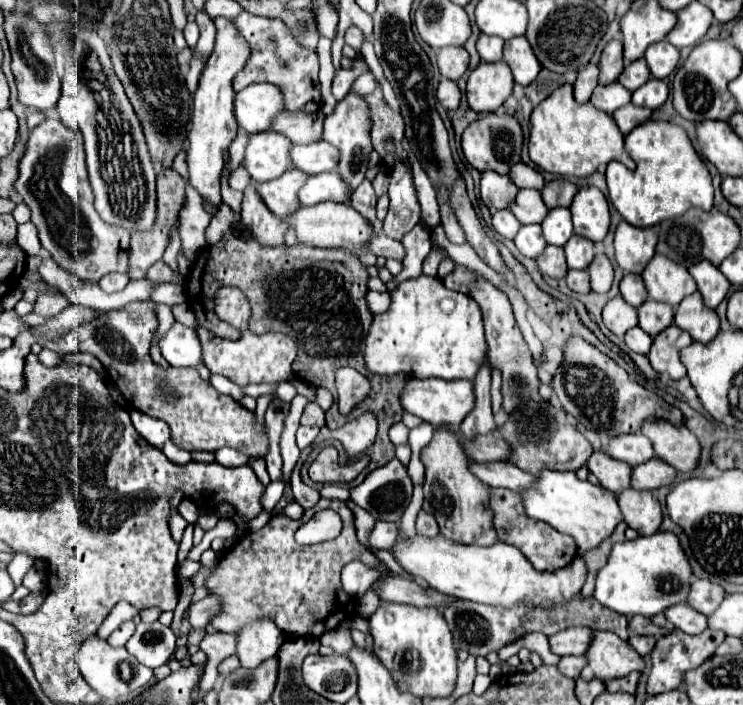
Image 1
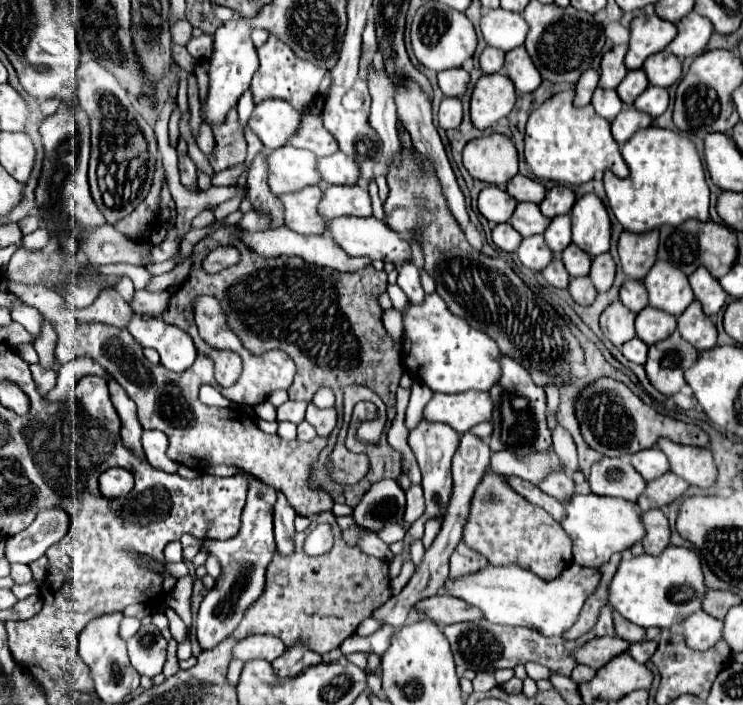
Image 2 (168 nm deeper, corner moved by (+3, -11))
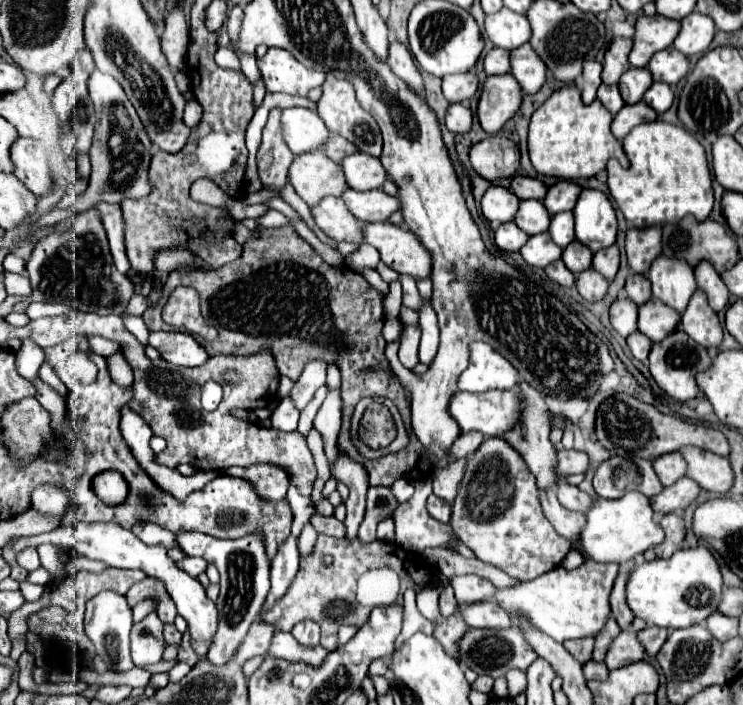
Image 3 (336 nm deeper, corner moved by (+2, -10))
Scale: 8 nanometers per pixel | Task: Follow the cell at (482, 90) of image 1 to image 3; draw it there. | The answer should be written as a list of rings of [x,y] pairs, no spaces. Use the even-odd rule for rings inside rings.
[[[512,74],[488,76],[478,102],[478,118],[484,132],[496,134],[518,112],[520,104],[522,88]]]

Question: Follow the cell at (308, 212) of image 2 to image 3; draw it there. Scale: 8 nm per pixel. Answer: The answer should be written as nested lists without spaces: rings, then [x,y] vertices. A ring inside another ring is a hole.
[[[324,198],[322,204],[312,208],[312,216],[324,234],[332,240],[346,240],[354,244],[362,242],[362,222],[354,218],[350,210],[346,210],[342,198]]]

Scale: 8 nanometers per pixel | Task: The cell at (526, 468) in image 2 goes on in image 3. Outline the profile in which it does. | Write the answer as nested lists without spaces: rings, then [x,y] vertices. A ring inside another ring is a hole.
[[[562,450],[558,452],[558,478],[562,478],[564,474],[586,474],[590,466],[590,458],[586,452],[578,452],[578,450]]]

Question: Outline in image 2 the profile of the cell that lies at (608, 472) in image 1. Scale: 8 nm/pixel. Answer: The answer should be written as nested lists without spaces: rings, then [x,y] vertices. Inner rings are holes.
[[[603,457],[593,463],[589,485],[595,495],[621,497],[627,501],[637,501],[641,491],[645,489],[645,479],[633,469],[629,459],[611,459]]]

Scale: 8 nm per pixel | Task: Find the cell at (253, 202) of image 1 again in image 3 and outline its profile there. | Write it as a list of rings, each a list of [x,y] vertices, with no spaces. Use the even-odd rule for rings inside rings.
[[[272,108],[268,122],[262,132],[262,144],[258,150],[258,174],[264,184],[264,188],[278,192],[286,184],[286,172],[290,168],[290,162],[294,160],[294,154],[286,146],[282,138],[280,128],[280,108]]]

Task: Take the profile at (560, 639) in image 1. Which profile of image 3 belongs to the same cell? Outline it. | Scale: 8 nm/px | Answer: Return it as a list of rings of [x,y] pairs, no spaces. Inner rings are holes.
[[[624,630],[614,642],[612,648],[606,656],[606,666],[610,670],[614,668],[622,668],[626,664],[634,664],[646,658],[646,650],[644,646],[638,642],[636,632],[634,630]]]

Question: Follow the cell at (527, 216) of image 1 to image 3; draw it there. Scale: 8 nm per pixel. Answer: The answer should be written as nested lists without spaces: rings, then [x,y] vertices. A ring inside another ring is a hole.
[[[520,202],[518,214],[514,222],[530,236],[546,232],[550,226],[550,214],[546,214],[546,208],[542,202]]]

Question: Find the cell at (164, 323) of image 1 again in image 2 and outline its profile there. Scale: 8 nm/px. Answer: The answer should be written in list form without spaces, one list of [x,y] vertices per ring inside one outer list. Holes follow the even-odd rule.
[[[127,275],[121,277],[121,281],[117,283],[117,291],[121,293],[121,297],[123,297],[127,303],[131,303],[133,293],[135,293],[135,287],[133,287],[133,283],[131,283],[131,279],[129,279]]]

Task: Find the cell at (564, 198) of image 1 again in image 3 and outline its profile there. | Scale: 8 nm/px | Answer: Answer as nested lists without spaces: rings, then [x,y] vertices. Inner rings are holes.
[[[560,180],[548,188],[548,194],[544,198],[544,206],[548,208],[548,212],[552,216],[558,212],[564,212],[564,210],[572,210],[576,206],[580,192],[582,192],[582,188],[578,184]]]

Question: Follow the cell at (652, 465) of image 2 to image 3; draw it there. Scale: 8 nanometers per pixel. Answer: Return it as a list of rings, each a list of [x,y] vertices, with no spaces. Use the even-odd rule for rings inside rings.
[[[680,452],[664,454],[664,456],[656,458],[652,464],[664,486],[670,486],[686,476],[686,460],[682,458]]]

